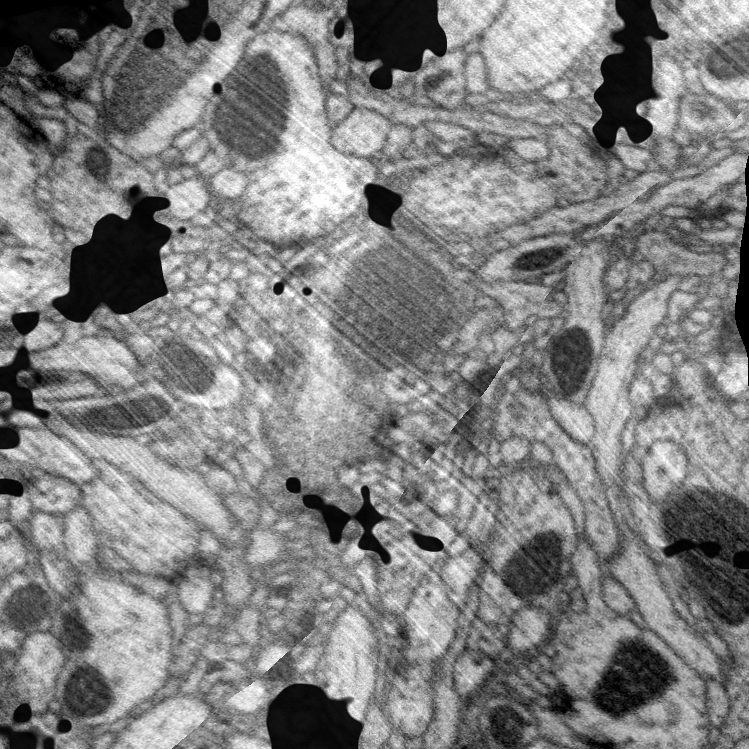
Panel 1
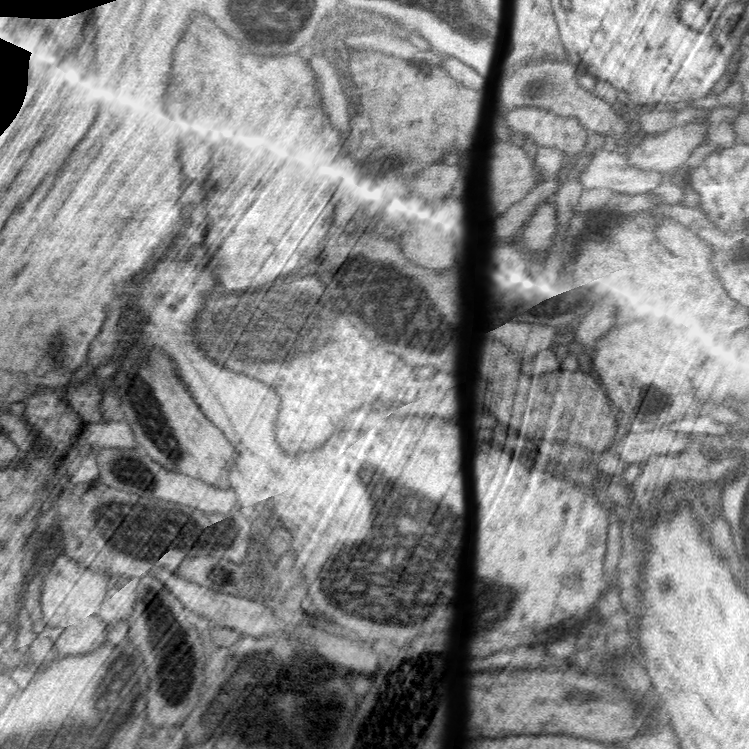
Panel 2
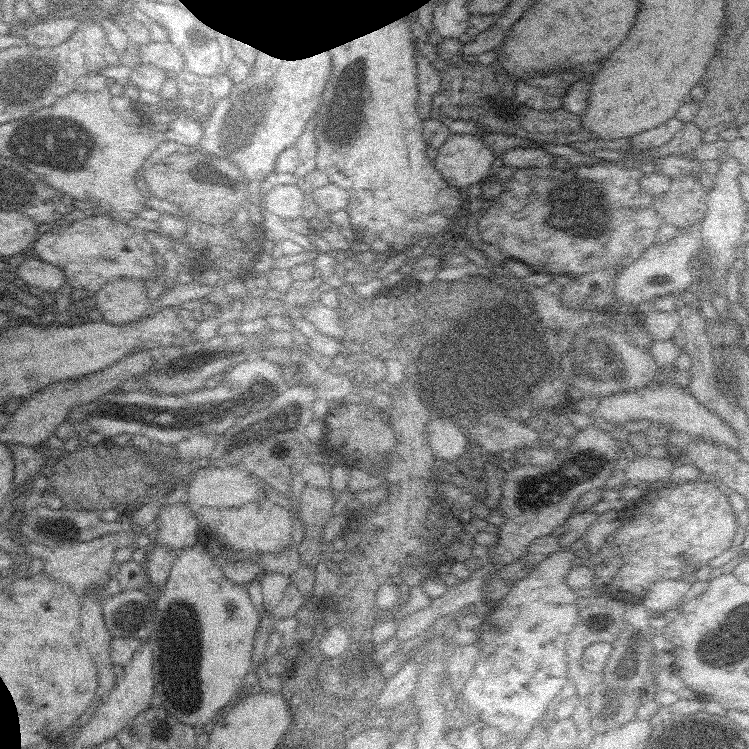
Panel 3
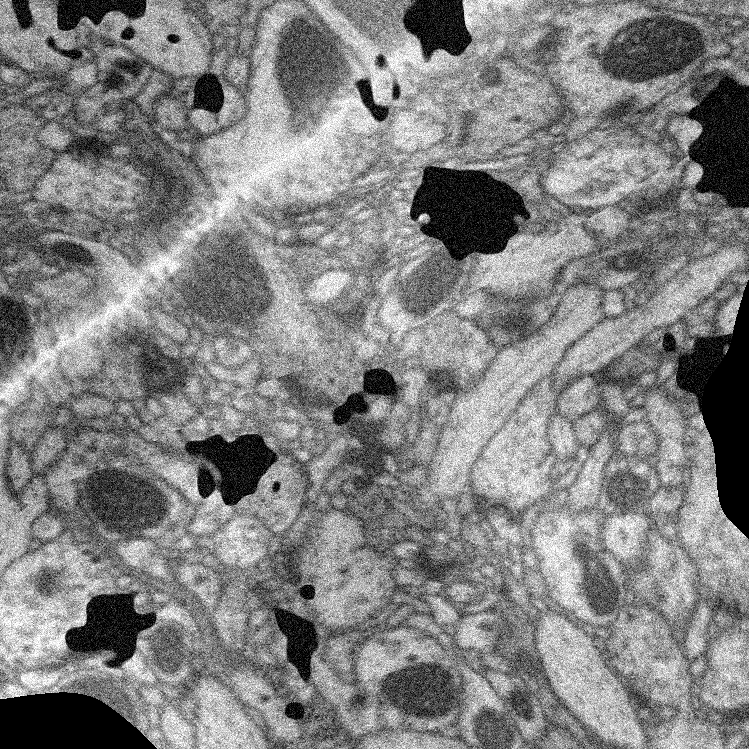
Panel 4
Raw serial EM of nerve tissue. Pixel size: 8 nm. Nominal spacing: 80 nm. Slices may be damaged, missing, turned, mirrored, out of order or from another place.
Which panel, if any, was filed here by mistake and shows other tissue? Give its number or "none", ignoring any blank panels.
2

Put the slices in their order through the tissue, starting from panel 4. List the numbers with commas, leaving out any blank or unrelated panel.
4, 1, 3

